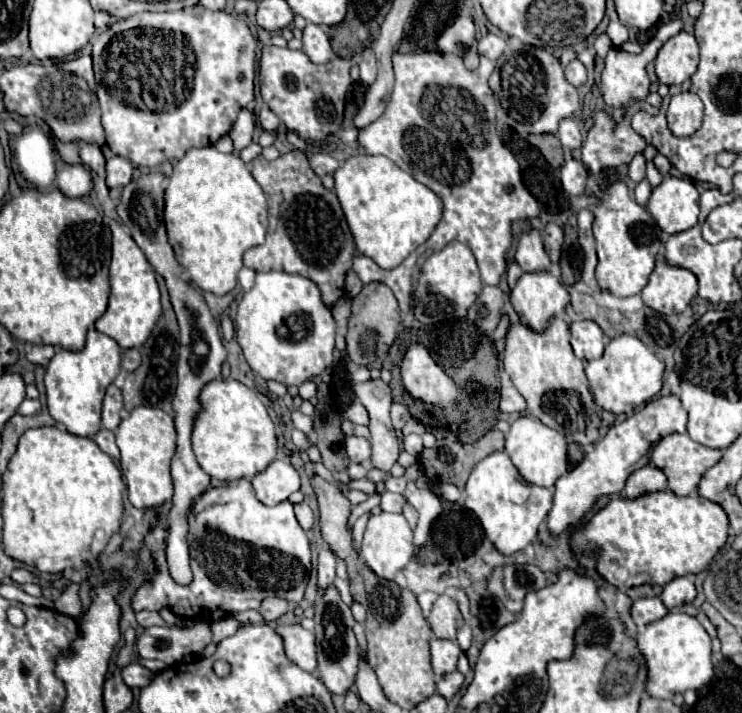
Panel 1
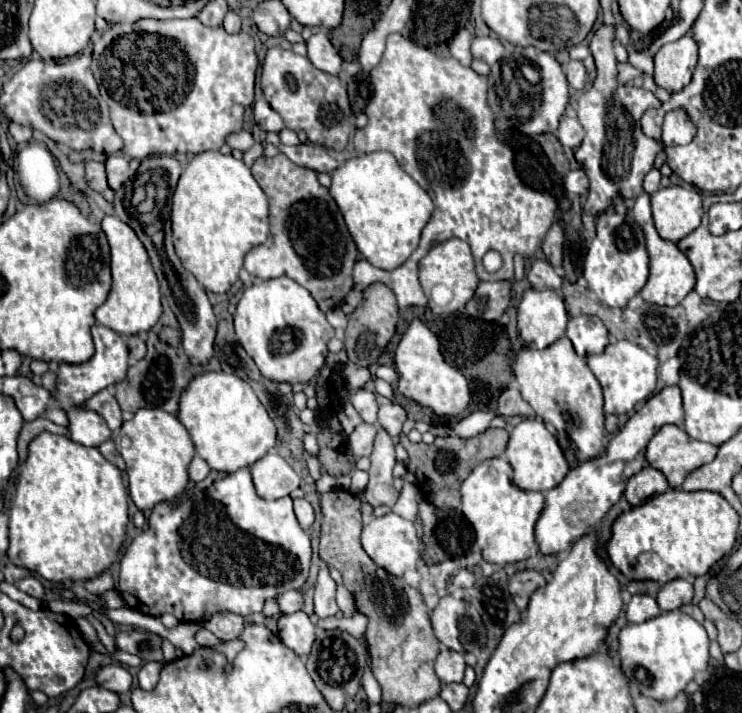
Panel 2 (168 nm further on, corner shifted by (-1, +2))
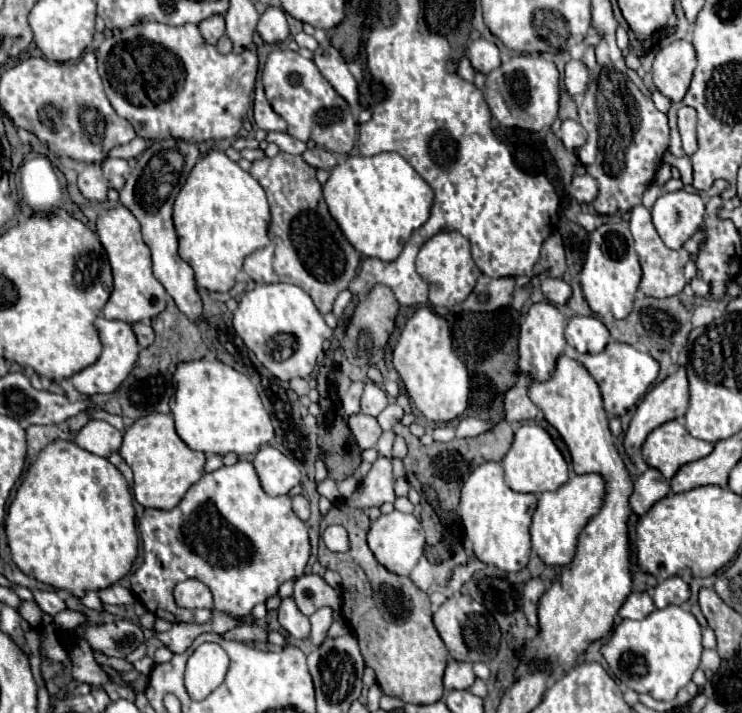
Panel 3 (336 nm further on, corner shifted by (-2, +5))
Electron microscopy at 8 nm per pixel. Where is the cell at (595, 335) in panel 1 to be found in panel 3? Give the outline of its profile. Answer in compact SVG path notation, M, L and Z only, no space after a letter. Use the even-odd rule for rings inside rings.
M573 316L565 328L565 340L579 354L597 354L609 342L609 330L599 318L593 316Z

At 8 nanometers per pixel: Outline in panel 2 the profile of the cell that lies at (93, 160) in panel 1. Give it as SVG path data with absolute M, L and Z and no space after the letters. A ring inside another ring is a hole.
M86 161L86 179L88 179L88 185L92 189L96 189L96 191L102 193L108 187L104 163L102 161Z

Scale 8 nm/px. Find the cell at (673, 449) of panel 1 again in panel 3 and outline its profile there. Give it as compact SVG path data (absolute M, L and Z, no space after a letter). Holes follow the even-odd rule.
M669 420L655 428L641 446L641 454L651 468L657 468L667 480L687 462L695 462L711 454L713 444L693 438L677 420Z

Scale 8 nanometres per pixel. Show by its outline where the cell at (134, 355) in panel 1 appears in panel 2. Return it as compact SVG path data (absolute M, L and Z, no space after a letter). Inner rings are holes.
M138 335L128 337L128 339L126 339L126 345L128 345L128 351L130 351L130 355L132 355L134 359L142 359L142 357L144 357L146 345L144 345L144 341L142 341Z

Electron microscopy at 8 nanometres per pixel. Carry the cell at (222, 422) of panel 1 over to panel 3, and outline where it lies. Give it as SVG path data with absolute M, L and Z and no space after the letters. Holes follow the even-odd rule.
M219 360L179 362L173 374L177 381L175 396L170 402L179 438L191 448L205 454L251 454L273 440L273 424L265 412L255 384Z

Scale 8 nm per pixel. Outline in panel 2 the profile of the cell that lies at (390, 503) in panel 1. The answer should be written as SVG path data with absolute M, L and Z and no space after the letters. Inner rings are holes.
M378 425L378 435L376 435L376 441L374 441L374 451L370 455L372 459L372 467L370 467L370 483L368 487L364 489L364 495L362 499L368 501L372 507L378 507L378 505L388 505L392 507L398 499L398 491L394 489L392 485L392 467L396 463L396 457L394 457L394 443L392 443L392 437L386 433L386 429L380 429Z

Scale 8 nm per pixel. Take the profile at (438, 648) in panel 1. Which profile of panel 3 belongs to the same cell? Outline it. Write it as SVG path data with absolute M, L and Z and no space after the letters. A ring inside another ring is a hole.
M455 660L449 662L443 676L443 684L447 690L467 690L471 688L473 682L475 682L475 674L469 662L455 662Z

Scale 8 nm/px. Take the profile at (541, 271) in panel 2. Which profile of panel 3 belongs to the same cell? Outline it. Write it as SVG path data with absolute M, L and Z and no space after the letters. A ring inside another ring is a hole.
M545 278L541 282L541 292L555 306L565 306L571 298L571 286L561 278Z

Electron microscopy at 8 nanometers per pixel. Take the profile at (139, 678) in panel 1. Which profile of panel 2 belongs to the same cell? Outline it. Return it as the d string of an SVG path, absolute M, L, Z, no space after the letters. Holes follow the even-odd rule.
M106 665L98 671L96 681L104 689L110 689L114 693L126 693L132 685L132 675L122 665Z

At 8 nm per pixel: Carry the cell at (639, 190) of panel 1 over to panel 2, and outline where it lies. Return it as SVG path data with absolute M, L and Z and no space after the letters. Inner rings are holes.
M642 193L636 203L634 203L634 217L636 221L642 225L644 233L646 233L646 247L648 247L648 255L650 255L650 277L648 283L644 285L644 289L640 291L642 299L654 305L662 305L662 307L676 307L680 305L680 301L694 289L696 283L696 275L694 269L690 265L690 261L686 259L686 255L672 243L672 241L664 241L652 221L652 211L650 211L650 195Z

